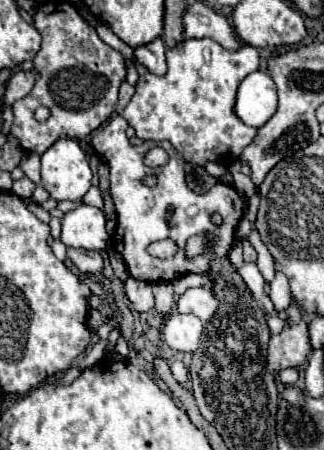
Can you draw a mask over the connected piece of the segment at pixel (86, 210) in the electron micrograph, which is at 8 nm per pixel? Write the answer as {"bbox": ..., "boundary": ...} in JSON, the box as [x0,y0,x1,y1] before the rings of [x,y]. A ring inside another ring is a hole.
{"bbox":[61,204,109,250],"boundary":[[[89,204],[67,212],[61,220],[61,242],[69,248],[105,250],[109,234],[105,230],[105,214]]]}

